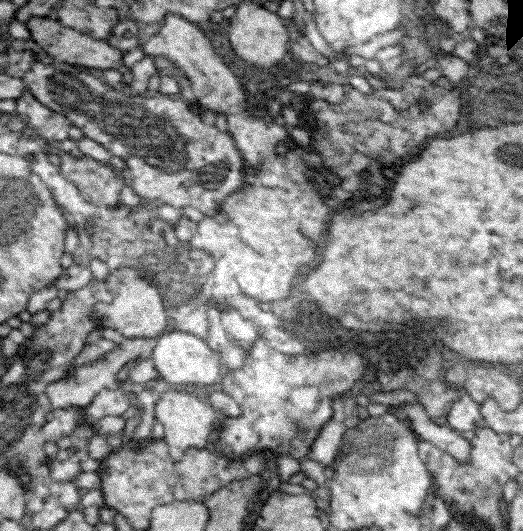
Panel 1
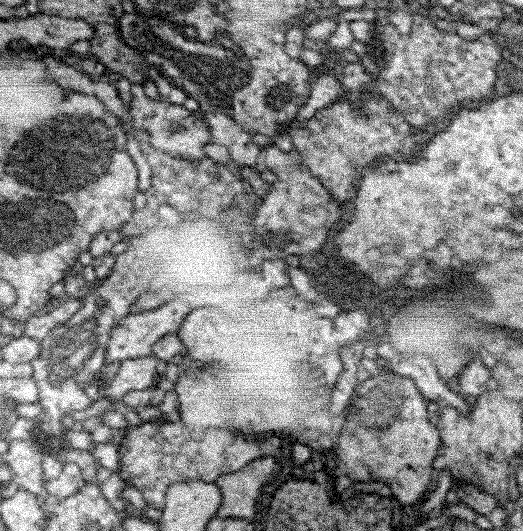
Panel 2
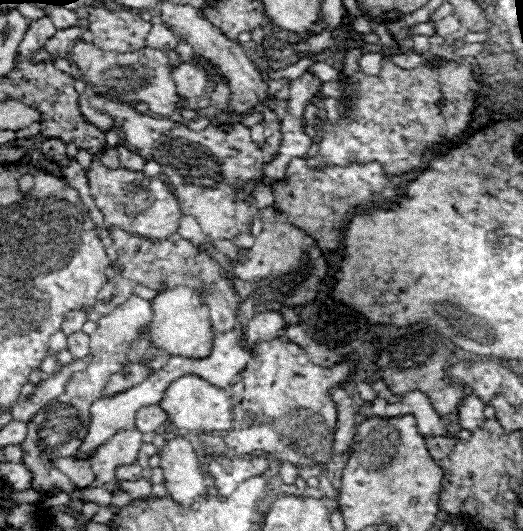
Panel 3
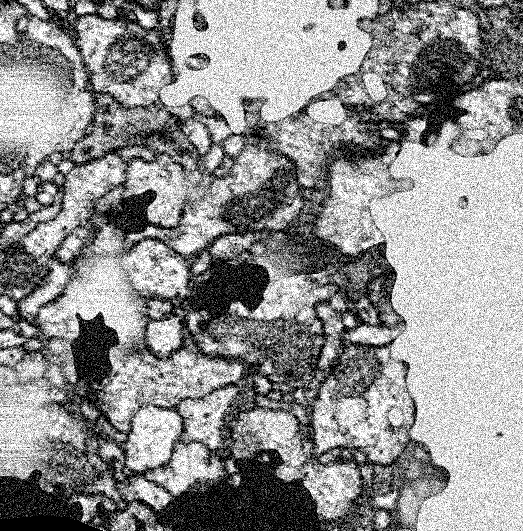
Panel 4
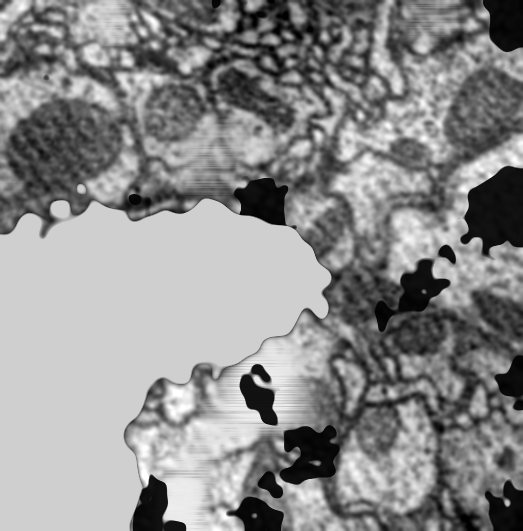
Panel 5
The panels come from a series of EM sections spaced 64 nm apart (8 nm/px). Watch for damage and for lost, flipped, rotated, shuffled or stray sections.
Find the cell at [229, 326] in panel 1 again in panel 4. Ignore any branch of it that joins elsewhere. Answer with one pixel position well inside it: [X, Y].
[227, 247]

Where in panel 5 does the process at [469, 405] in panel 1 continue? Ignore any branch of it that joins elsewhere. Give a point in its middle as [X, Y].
[479, 407]

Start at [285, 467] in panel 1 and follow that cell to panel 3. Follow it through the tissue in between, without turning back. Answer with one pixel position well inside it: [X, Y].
[288, 473]

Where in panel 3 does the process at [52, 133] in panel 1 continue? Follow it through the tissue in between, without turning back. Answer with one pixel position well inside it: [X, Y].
[36, 80]

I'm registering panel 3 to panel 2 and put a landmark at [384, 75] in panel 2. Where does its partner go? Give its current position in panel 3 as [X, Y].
[354, 116]

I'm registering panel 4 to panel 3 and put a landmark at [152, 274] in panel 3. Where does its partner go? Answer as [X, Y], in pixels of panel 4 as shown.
[131, 133]

